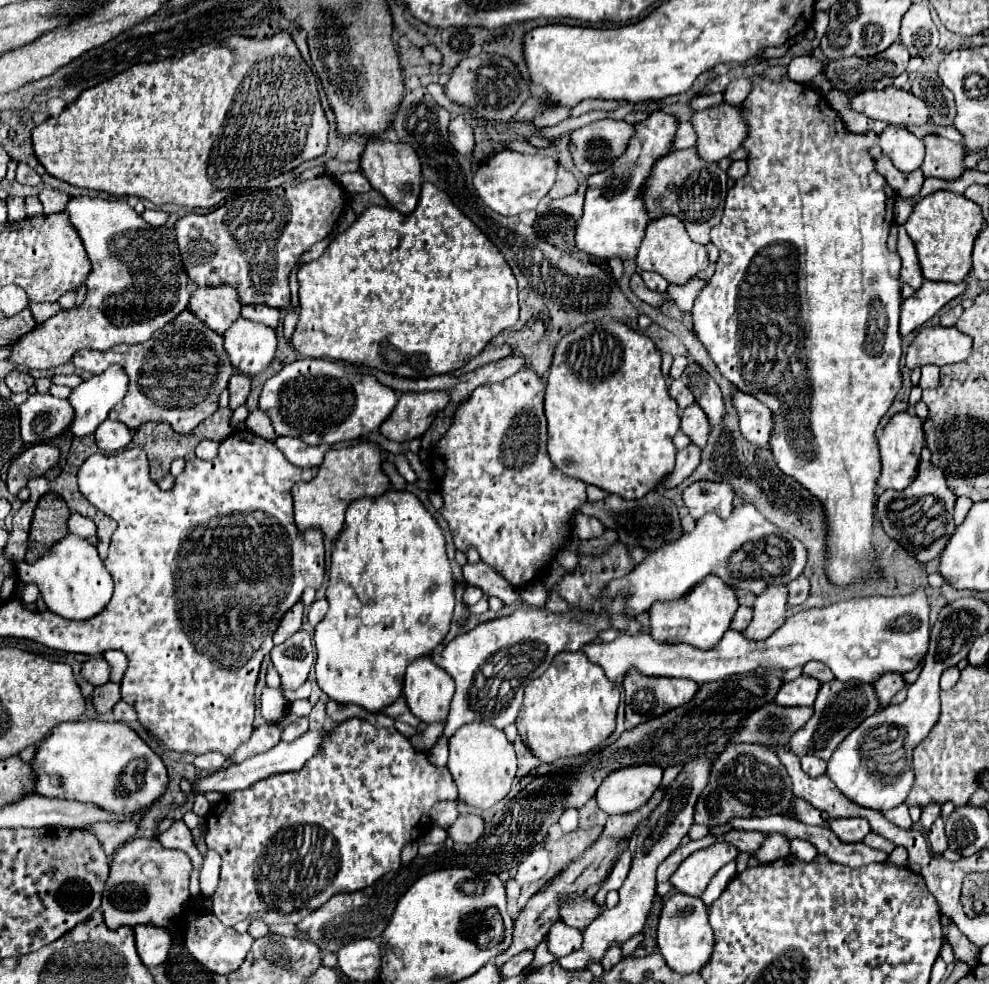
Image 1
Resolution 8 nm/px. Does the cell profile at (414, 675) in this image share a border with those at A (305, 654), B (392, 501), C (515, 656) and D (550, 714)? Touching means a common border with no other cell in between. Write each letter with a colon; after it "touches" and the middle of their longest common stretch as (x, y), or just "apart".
A: apart
B: touches (405, 671)
C: touches (450, 677)
D: apart

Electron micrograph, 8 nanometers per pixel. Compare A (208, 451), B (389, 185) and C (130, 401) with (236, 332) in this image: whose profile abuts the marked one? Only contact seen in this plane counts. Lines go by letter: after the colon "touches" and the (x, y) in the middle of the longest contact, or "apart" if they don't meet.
A: apart
B: apart
C: touches (227, 355)

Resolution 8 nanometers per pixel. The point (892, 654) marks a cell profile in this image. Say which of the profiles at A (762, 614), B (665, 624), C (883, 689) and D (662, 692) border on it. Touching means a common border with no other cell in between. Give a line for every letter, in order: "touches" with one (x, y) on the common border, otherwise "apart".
A: touches (765, 637)
B: touches (689, 643)
C: touches (886, 673)
D: touches (661, 676)

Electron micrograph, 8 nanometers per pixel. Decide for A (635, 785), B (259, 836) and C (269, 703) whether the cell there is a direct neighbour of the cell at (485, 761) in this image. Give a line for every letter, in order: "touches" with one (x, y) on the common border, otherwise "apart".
A: apart
B: touches (453, 781)
C: apart

